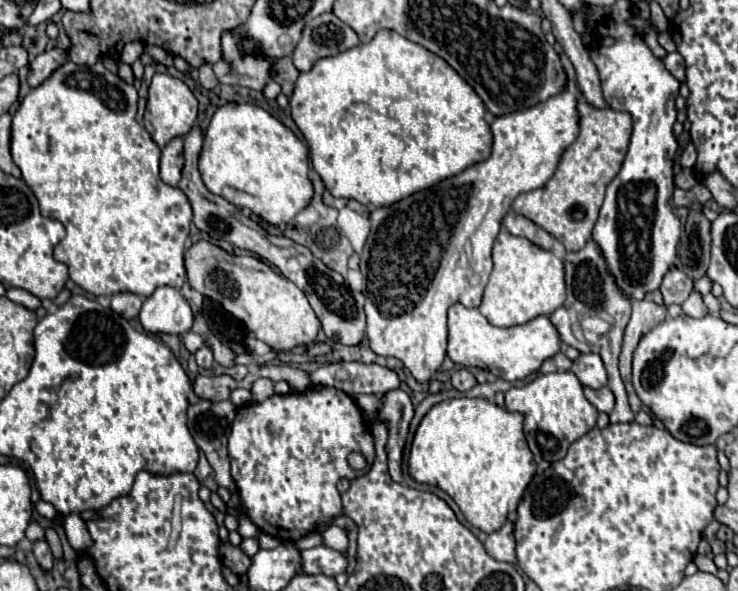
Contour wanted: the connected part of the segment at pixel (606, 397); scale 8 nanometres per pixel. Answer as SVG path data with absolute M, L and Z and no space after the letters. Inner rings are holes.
M605 386L605 388L599 388L599 390L591 390L591 388L585 388L585 398L599 410L599 412L605 412L609 414L615 406L615 396L613 392Z

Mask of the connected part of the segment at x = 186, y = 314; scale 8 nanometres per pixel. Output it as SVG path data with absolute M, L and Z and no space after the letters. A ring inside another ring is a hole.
M171 286L157 288L143 304L139 320L151 334L185 334L193 326L193 310L189 302Z

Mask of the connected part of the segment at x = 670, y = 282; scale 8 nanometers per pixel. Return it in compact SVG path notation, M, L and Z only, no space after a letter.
M669 270L661 282L663 302L669 304L683 304L693 290L693 282L681 270Z

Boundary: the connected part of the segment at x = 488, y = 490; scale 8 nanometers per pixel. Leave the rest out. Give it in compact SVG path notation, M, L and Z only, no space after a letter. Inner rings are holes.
M465 396L439 402L423 416L413 436L409 454L409 474L415 482L435 484L441 490L445 490L461 508L465 520L471 526L491 534L499 530L507 520L507 514L517 508L523 490L527 488L527 484L535 474L535 460L527 446L521 426L523 426L523 416L519 412L509 412L505 408L499 408L497 404L485 398Z

